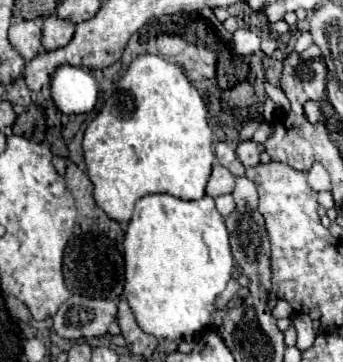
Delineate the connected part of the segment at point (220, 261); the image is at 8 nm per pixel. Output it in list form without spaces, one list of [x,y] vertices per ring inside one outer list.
[[[170,194],[142,196],[134,206],[134,214],[124,234],[124,262],[124,296],[144,332],[166,340],[202,332],[210,324],[214,300],[224,292],[234,266],[224,218],[218,214],[214,198],[204,196],[200,200],[182,200]]]

